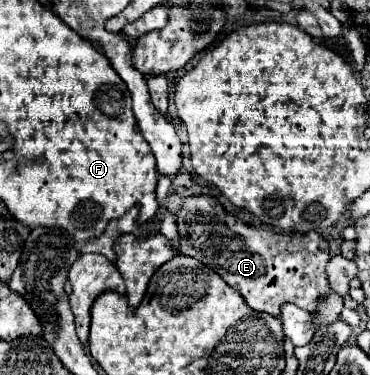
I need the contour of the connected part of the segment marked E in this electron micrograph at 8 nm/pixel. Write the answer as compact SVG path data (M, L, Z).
M184 197L180 203L180 211L176 215L176 225L178 225L178 253L182 255L190 255L194 259L198 259L200 263L208 265L212 271L216 271L230 287L234 287L244 301L254 309L254 311L264 311L270 313L274 317L280 315L280 305L290 301L296 303L298 307L306 309L306 311L316 311L316 301L318 297L324 297L328 293L328 279L324 273L324 267L330 259L328 253L328 241L316 233L316 231L308 231L304 235L294 235L294 233L274 233L274 231L266 231L266 229L258 229L258 227L250 227L244 223L234 223L228 225L224 221L220 221L220 217L212 217L202 213L202 207L196 207L196 197Z

